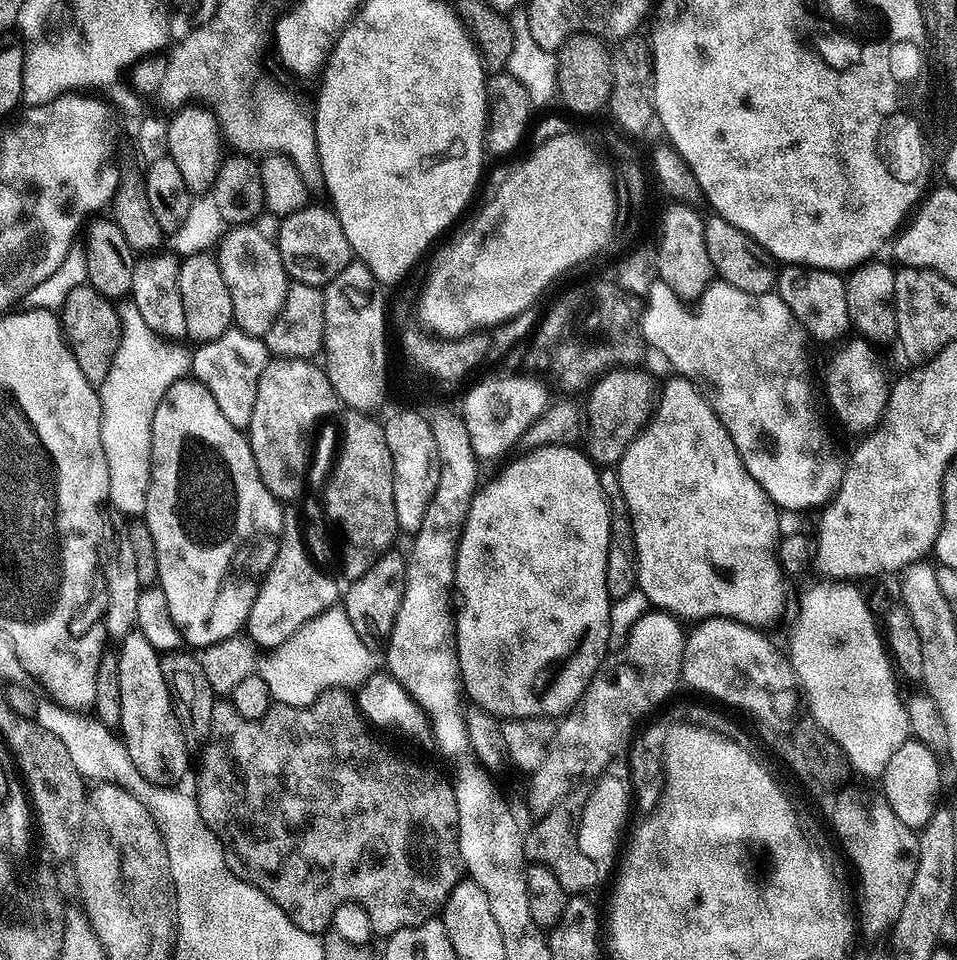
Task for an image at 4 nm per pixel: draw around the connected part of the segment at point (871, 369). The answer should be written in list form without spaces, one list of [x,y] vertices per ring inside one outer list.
[[[856,338],[852,348],[844,348],[832,360],[828,368],[828,404],[832,412],[852,432],[867,433],[875,429],[887,406],[890,389],[889,381],[884,381],[880,369],[877,349],[863,338]]]

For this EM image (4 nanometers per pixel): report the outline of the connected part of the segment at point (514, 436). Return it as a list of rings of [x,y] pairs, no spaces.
[[[523,375],[492,376],[474,385],[464,396],[462,415],[466,431],[470,433],[470,446],[474,446],[474,454],[481,461],[492,460],[523,441],[528,428],[550,404],[547,390],[540,385],[543,383],[535,375]]]

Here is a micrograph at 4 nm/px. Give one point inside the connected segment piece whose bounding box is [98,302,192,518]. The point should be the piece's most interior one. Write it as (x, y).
(146, 364)

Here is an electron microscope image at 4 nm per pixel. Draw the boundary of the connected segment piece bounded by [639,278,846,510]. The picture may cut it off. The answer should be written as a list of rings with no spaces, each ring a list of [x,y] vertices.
[[[657,278],[654,286],[650,286],[647,297],[643,301],[644,312],[642,308],[642,315],[639,317],[641,329],[649,330],[648,328],[656,328],[657,350],[676,367],[675,371],[679,375],[683,376],[685,380],[691,380],[693,384],[703,389],[708,397],[709,404],[712,405],[712,409],[718,414],[722,426],[726,426],[726,430],[730,434],[730,438],[734,442],[734,446],[738,450],[738,454],[742,458],[746,470],[750,470],[750,474],[758,482],[758,486],[762,486],[762,490],[766,490],[766,494],[774,501],[777,509],[823,509],[833,499],[840,488],[846,460],[844,456],[840,457],[840,452],[836,449],[836,444],[832,441],[831,434],[824,429],[824,416],[820,413],[819,406],[816,405],[816,388],[812,385],[812,360],[808,357],[810,337],[805,332],[804,327],[798,322],[798,318],[794,318],[790,306],[786,306],[786,302],[782,302],[782,298],[776,295],[775,291],[768,293],[747,293],[743,290],[738,290],[736,286],[723,282],[709,284],[695,301],[695,304],[697,303],[696,308],[687,308],[683,303],[687,304],[681,297],[674,294],[674,290],[670,290],[670,286],[666,286]]]

